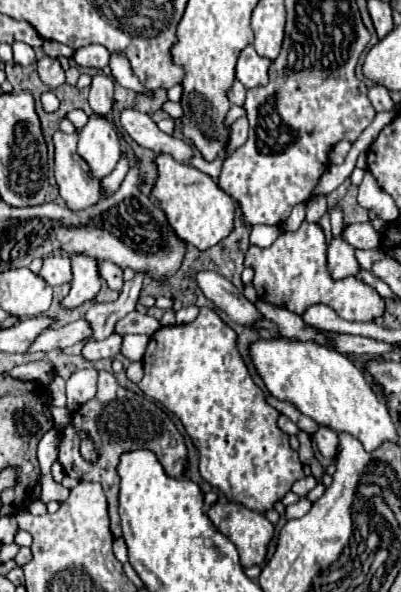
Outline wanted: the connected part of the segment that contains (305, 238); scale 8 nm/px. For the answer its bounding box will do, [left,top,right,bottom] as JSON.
[244,221,384,321]

